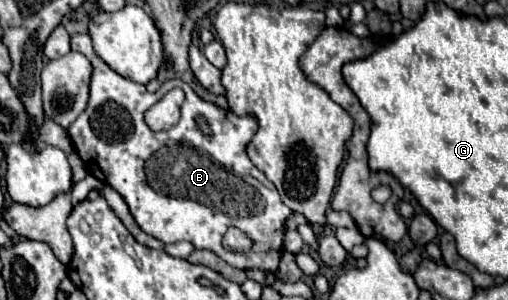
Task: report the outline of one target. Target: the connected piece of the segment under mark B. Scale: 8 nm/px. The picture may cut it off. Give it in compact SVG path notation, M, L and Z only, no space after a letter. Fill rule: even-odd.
M73 35L71 37L71 49L83 53L91 65L93 65L93 77L91 77L91 97L87 103L87 109L69 125L69 135L75 143L75 149L79 157L85 163L87 173L99 175L99 179L107 185L111 185L119 195L127 201L133 219L137 225L155 239L163 243L177 243L177 241L189 241L195 245L195 249L207 249L219 255L223 261L227 261L231 267L237 269L261 269L265 273L275 273L281 261L283 251L283 239L285 239L285 223L293 215L293 211L283 205L275 185L263 177L263 173L251 163L251 159L245 153L247 143L253 139L257 131L257 119L253 115L235 115L229 109L221 109L209 101L203 101L191 85L187 85L181 79L165 81L157 93L149 93L143 85L133 83L121 75L117 75L107 63L103 63L97 53L91 47L89 35ZM173 87L181 87L185 91L185 101L181 105L181 117L179 123L167 131L151 131L145 123L145 109L155 105L167 91ZM201 113L207 117L213 135L203 135L195 125L195 115ZM207 205L221 205L221 211L215 211ZM235 225L237 229L245 231L253 241L253 249L247 253L227 253L221 245L223 233L227 227Z

